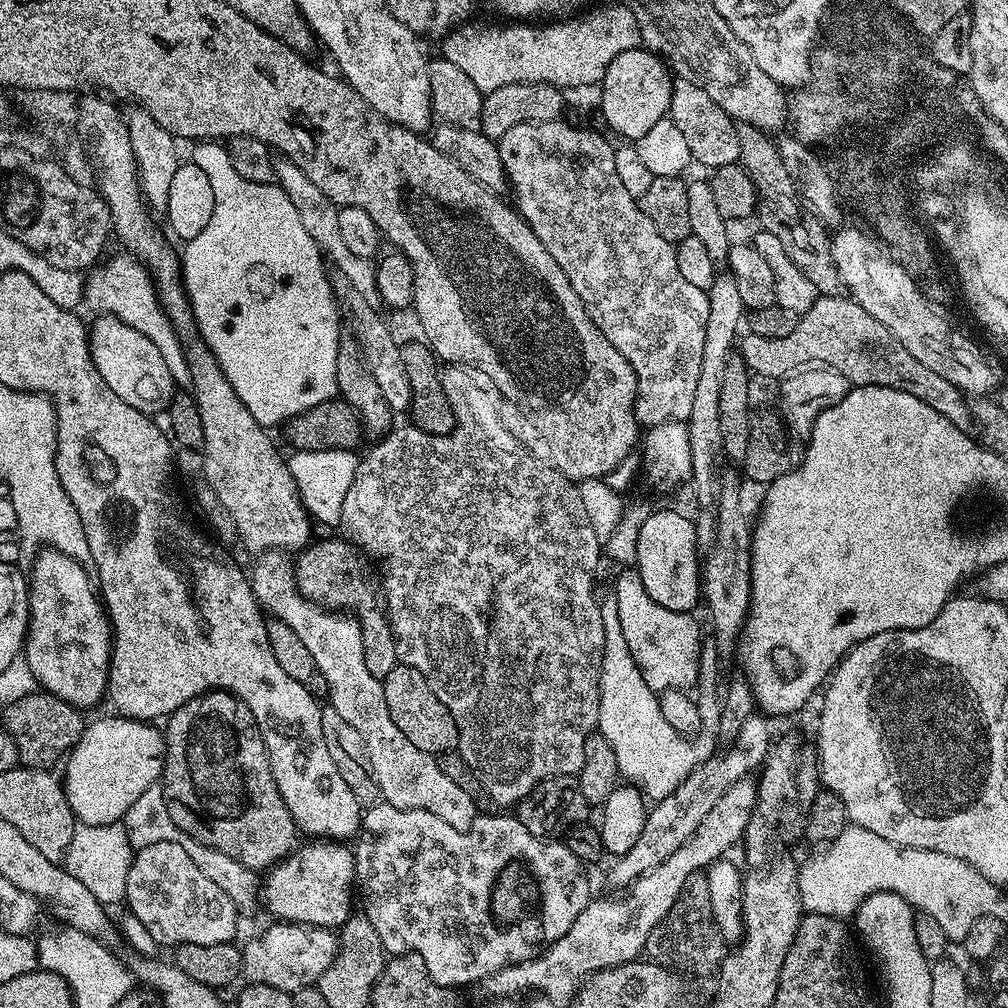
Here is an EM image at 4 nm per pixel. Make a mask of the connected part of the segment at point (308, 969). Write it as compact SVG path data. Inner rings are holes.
M272 922L261 936L256 936L248 945L243 945L243 979L248 984L274 986L289 994L300 988L310 988L322 978L334 962L340 948L337 933L331 928L318 928L287 922Z

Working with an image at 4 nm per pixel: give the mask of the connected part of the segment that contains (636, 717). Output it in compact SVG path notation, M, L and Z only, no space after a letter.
M612 590L599 597L604 631L604 653L600 663L600 701L598 702L598 732L610 742L614 758L618 758L618 770L629 785L644 793L655 802L674 794L678 786L704 760L717 751L718 725L720 722L721 693L716 693L716 680L701 675L698 681L700 693L694 699L698 706L700 730L694 738L684 736L662 718L660 698L643 680L642 670L634 662L626 646L625 635L618 615L617 597Z

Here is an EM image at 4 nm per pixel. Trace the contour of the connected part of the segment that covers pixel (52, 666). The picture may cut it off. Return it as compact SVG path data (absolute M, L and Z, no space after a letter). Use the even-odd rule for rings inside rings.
M40 550L37 552L40 553L37 554L36 561L32 564L32 572L30 571L28 576L28 635L22 649L22 658L27 661L30 670L36 675L37 685L43 691L70 702L75 708L89 710L88 708L94 707L100 699L103 701L108 691L108 668L112 665L113 651L112 621L108 617L103 599L98 595L97 585L94 583L93 577L85 565L79 564L74 558L70 558L66 554L55 550Z

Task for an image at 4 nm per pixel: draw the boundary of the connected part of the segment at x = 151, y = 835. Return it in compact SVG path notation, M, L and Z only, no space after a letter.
M145 798L134 802L134 806L130 806L130 810L123 818L123 826L128 831L128 837L132 843L133 849L139 850L146 846L154 846L154 842L178 842L178 846L182 846L182 850L186 850L186 854L190 854L194 866L198 866L198 870L202 870L202 874L206 874L206 878L213 880L230 898L230 902L234 902L237 913L252 912L258 908L258 901L262 896L262 880L253 869L242 866L238 862L234 862L234 858L230 858L230 854L222 854L218 850L214 850L205 844L199 844L194 837L186 834L181 828L175 824L170 818L168 807L164 805L163 799Z

